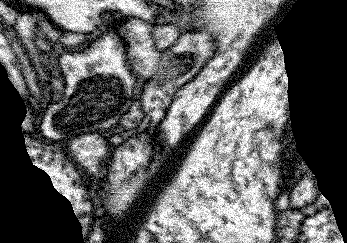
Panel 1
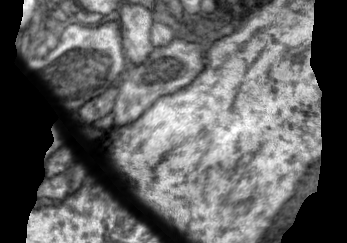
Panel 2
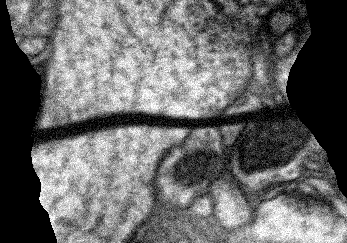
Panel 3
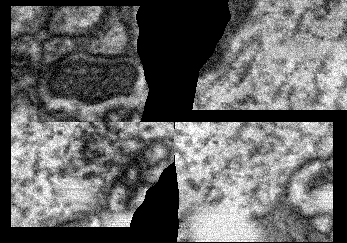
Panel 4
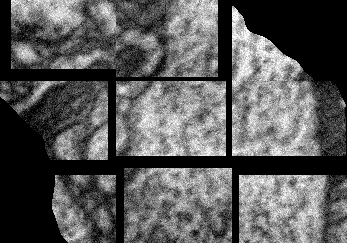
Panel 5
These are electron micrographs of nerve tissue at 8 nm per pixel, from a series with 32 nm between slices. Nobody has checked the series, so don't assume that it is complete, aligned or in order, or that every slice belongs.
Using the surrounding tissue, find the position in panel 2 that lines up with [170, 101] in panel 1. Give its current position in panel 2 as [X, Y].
[149, 104]

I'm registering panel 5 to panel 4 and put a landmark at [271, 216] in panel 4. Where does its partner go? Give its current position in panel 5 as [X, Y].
[160, 8]

